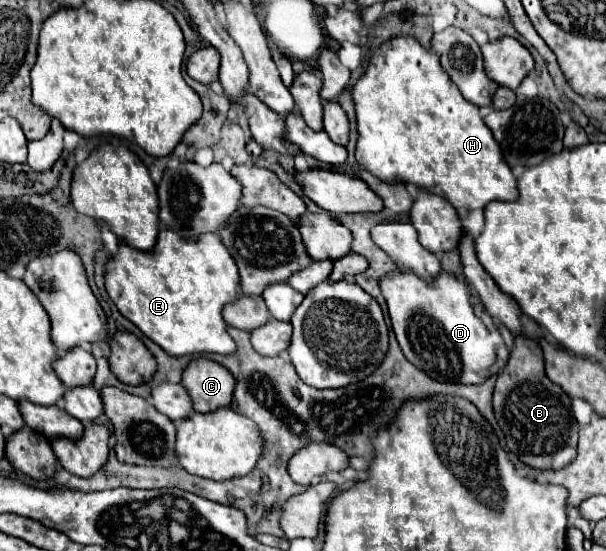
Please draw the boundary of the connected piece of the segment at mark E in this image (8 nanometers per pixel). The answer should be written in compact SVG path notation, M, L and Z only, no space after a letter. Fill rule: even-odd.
M160 231L152 251L138 251L120 243L118 255L106 265L106 291L118 311L172 357L236 353L222 309L238 301L240 275L236 261L216 233L188 241L178 233Z

